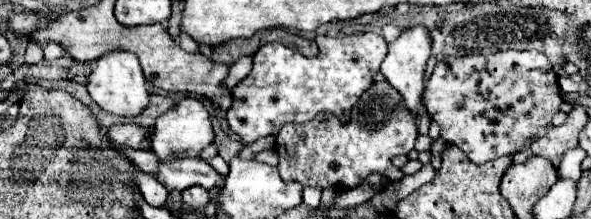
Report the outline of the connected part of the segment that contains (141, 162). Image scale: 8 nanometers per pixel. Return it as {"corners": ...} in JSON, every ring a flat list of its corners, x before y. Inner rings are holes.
{"corners":[[120,146,120,153,126,153,144,173,152,175,158,183,162,183,158,177,156,177,156,157,152,151,132,151,132,149,126,149,124,146]]}

